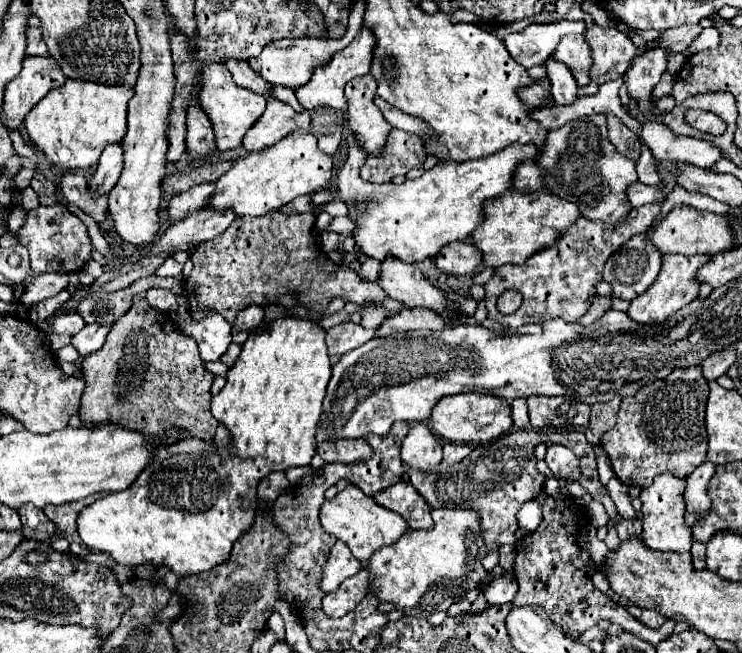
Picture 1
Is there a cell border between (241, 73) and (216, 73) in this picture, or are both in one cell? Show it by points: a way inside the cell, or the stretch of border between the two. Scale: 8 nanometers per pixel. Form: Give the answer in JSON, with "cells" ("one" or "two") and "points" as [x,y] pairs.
{"cells":"two","points":[[223,63],[232,74],[234,83],[244,87],[244,89],[253,91],[255,94],[263,95],[263,98],[267,98]]}

